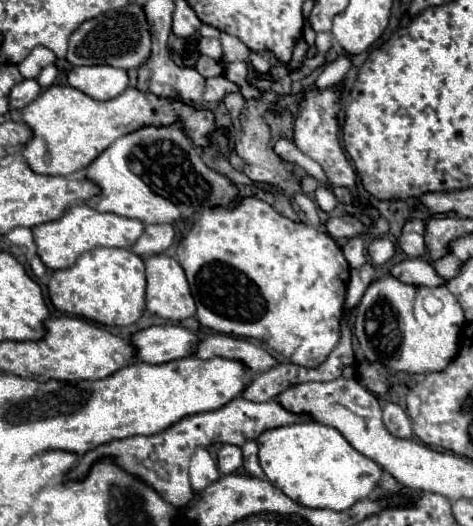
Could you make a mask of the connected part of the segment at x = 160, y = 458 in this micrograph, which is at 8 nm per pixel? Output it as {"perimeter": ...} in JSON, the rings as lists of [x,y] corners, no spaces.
{"perimeter":[[[234,397],[224,407],[216,409],[216,411],[208,411],[208,413],[190,415],[158,435],[150,435],[150,437],[136,435],[130,439],[118,439],[118,441],[110,441],[102,447],[96,447],[94,451],[88,451],[78,461],[78,465],[68,473],[68,479],[82,479],[96,459],[112,457],[122,469],[126,469],[132,475],[138,475],[142,481],[146,481],[150,487],[154,487],[164,501],[168,501],[176,507],[184,507],[194,497],[194,491],[188,481],[188,463],[190,463],[190,455],[196,447],[210,445],[210,443],[244,445],[250,439],[258,439],[258,435],[262,435],[262,431],[282,427],[282,425],[292,425],[292,423],[302,423],[302,421],[310,421],[310,419],[312,417],[308,413],[286,411],[278,401],[254,403],[254,401],[246,401],[244,397]]]}

